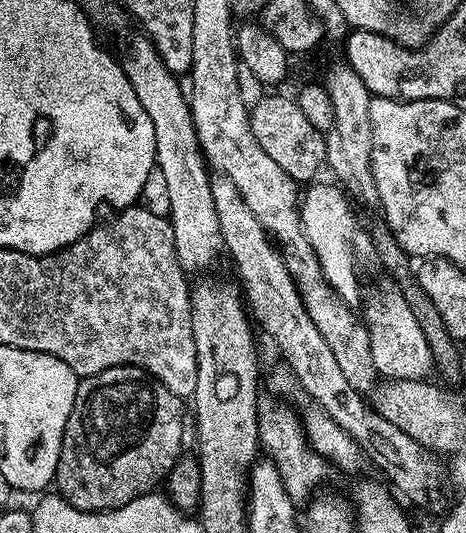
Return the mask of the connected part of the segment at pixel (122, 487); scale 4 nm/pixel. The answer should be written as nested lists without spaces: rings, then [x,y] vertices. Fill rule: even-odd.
[[[132,364],[113,366],[109,370],[101,370],[101,374],[84,376],[80,379],[77,386],[77,398],[73,398],[73,410],[69,410],[69,418],[65,422],[65,434],[61,442],[61,454],[57,458],[57,470],[55,471],[53,481],[58,495],[62,496],[64,500],[69,501],[77,510],[81,510],[82,512],[108,512],[114,508],[125,506],[129,502],[133,502],[133,498],[144,496],[147,492],[156,491],[166,481],[167,477],[171,475],[171,471],[175,469],[176,464],[179,463],[181,459],[179,451],[183,448],[184,401],[180,397],[174,396],[164,384],[155,382],[152,383],[153,386],[150,388],[146,384],[146,382],[148,383],[147,379],[147,372],[140,368],[134,368]]]

